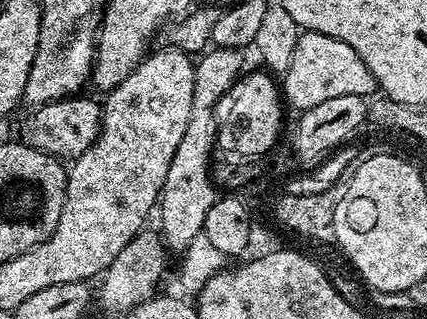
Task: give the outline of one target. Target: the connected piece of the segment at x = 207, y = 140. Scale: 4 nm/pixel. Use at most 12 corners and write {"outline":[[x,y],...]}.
{"outline":[[238,48],[195,61],[190,122],[158,201],[158,232],[183,254],[218,199],[216,107],[245,71]]}

